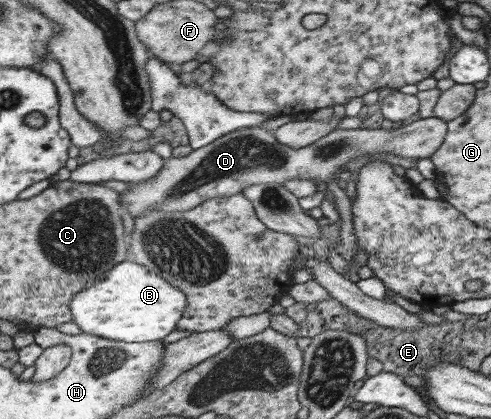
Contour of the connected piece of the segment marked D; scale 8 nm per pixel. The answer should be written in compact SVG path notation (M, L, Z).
M437 117L419 118L407 125L399 126L399 128L382 129L375 128L355 128L355 129L338 129L322 136L317 142L309 147L294 150L285 147L277 140L274 131L268 130L266 127L247 127L233 131L228 135L213 141L211 144L204 146L199 150L193 150L189 156L183 158L171 157L166 159L164 170L161 170L160 176L149 182L127 182L129 184L127 190L121 194L121 205L127 210L134 219L151 213L153 209L163 209L165 212L171 211L188 211L195 207L199 207L205 201L212 198L228 197L243 192L245 187L255 185L267 185L272 182L285 184L289 179L305 179L315 180L327 183L327 179L341 170L344 164L356 156L362 154L381 154L391 153L402 158L429 158L442 144L442 140L446 132L446 122Z

